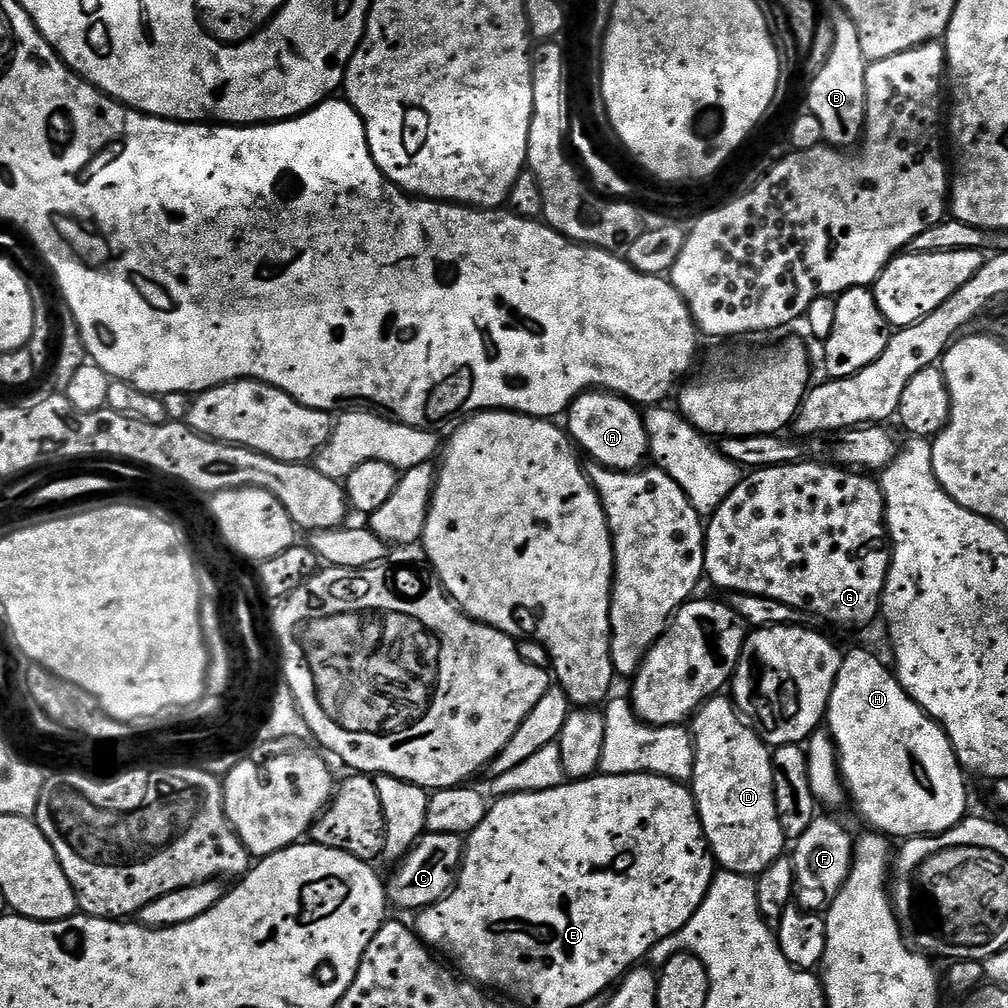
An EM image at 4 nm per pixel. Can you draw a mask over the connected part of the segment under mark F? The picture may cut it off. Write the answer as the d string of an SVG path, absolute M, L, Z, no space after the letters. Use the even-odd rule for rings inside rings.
M817 815L806 833L799 836L793 843L793 852L790 852L793 872L793 887L799 893L797 903L805 911L821 911L838 893L845 884L849 870L852 868L852 854L854 850L854 838L836 820ZM808 892L810 894L802 894Z

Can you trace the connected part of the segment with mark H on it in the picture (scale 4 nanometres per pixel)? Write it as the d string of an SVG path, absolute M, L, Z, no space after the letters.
M852 652L843 657L840 661L840 669L838 670L838 678L834 682L834 690L830 694L830 702L828 703L828 715L826 717L826 731L832 737L832 741L836 743L836 754L840 765L840 779L844 781L844 786L850 800L856 803L856 808L860 811L860 816L869 825L869 829L875 830L889 838L911 838L913 836L939 836L941 832L949 832L955 824L959 824L965 819L968 808L968 788L964 785L965 769L960 767L960 759L957 758L956 752L952 749L950 738L940 728L936 721L932 720L915 704L910 698L910 694L906 694L906 690L902 690L902 686L898 682L895 671L891 667L888 668L875 656L872 652Z

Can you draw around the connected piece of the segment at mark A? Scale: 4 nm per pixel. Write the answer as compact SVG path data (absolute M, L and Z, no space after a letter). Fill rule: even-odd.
M583 392L566 413L566 431L577 449L589 461L612 468L615 472L635 472L648 456L648 439L641 409L615 392ZM585 452L585 453L584 453ZM644 460L644 461L643 461Z

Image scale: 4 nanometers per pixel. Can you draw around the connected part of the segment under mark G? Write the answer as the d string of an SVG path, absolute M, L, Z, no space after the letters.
M812 458L806 460L794 464L779 464L773 468L755 469L751 474L745 475L736 489L722 502L722 506L718 506L718 510L711 513L704 534L704 570L707 579L709 581L712 579L720 588L728 588L729 593L745 592L774 598L778 602L786 602L786 606L799 608L801 613L813 612L814 615L821 616L832 624L841 624L844 628L864 628L875 616L877 619L881 615L884 583L888 577L890 537L888 525L884 522L884 495L879 483L873 477L871 480L868 477L871 475L863 471L817 462Z

